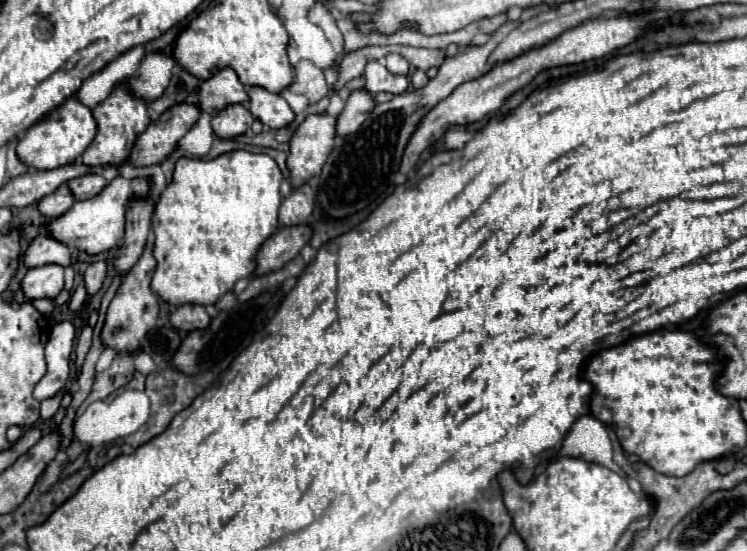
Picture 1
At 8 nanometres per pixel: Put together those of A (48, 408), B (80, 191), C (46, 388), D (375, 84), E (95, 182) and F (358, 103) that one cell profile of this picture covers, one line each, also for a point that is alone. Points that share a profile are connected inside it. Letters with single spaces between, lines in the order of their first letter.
A
B E
C
D
F

